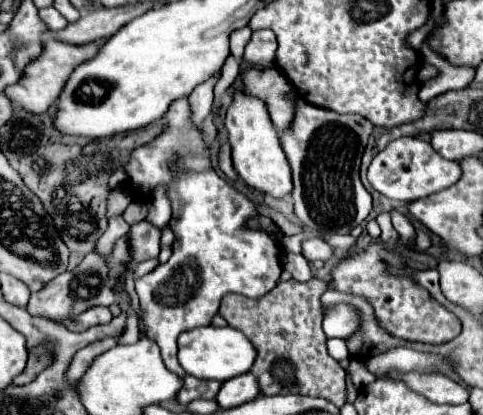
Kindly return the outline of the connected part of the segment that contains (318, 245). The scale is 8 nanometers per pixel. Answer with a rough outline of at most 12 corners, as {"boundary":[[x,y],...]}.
{"boundary":[[320,238],[302,242],[306,260],[328,260],[334,256],[334,248]]}

